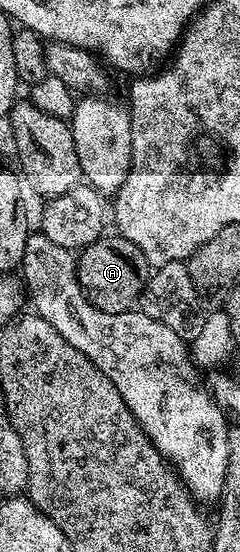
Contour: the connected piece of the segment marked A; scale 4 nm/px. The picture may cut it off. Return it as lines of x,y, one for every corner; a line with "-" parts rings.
119,234
102,236
77,255
76,274
80,286
96,307
114,315
135,307
149,273
150,267
141,249

